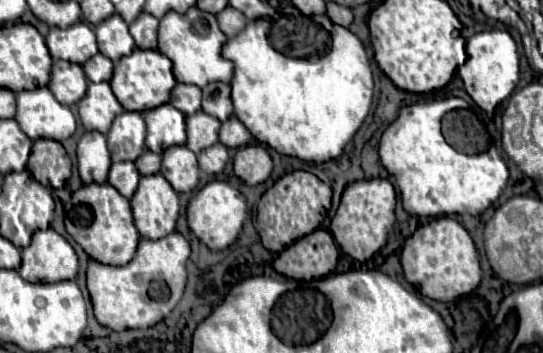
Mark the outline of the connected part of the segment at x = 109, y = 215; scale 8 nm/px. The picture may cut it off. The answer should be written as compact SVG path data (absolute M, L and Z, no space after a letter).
M108 183L84 185L72 193L74 219L66 219L66 231L96 261L106 265L126 265L138 247L140 235L134 227L130 201Z

